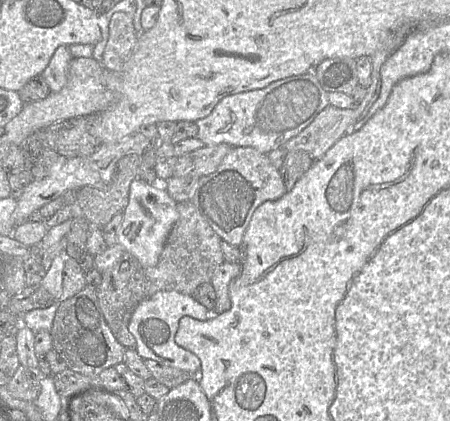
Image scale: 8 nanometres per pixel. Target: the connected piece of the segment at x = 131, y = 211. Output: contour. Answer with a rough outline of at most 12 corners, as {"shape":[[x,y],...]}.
{"shape":[[163,184],[130,185],[118,244],[157,265],[178,220]]}

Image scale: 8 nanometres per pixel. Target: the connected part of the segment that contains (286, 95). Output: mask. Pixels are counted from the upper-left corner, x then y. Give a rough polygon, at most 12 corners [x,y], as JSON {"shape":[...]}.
{"shape":[[308,71],[225,96],[205,146],[268,154],[330,106]]}

